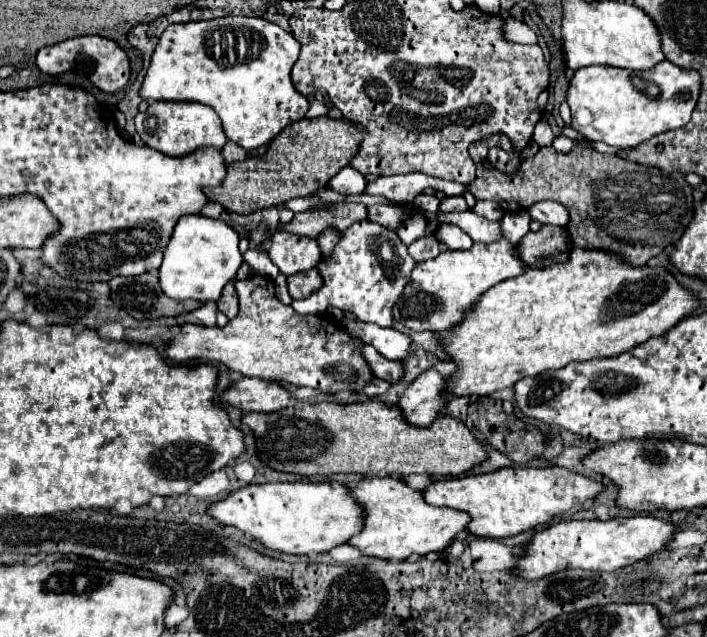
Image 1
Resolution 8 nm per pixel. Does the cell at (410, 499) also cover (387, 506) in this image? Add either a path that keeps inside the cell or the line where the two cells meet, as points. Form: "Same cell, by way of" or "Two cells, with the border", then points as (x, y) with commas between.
Same cell, by way of (399, 504)

